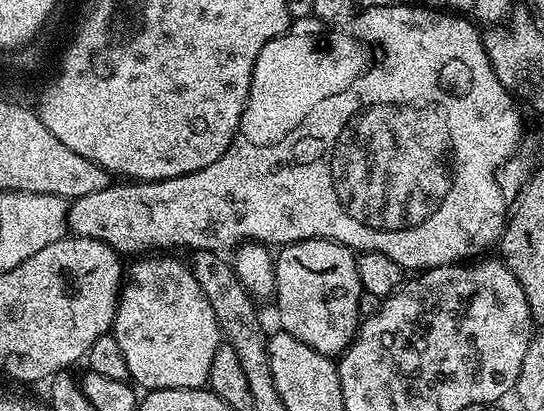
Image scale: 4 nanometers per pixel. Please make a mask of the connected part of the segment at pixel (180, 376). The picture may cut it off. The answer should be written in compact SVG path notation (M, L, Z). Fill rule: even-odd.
M153 254L148 258L134 259L130 268L128 265L111 334L119 342L119 350L123 350L129 380L134 385L145 390L204 388L209 382L211 358L215 358L215 350L223 342L221 327L215 322L215 310L211 310L211 302L207 302L199 282L193 276L192 267L188 263L180 264L169 256L172 255Z

